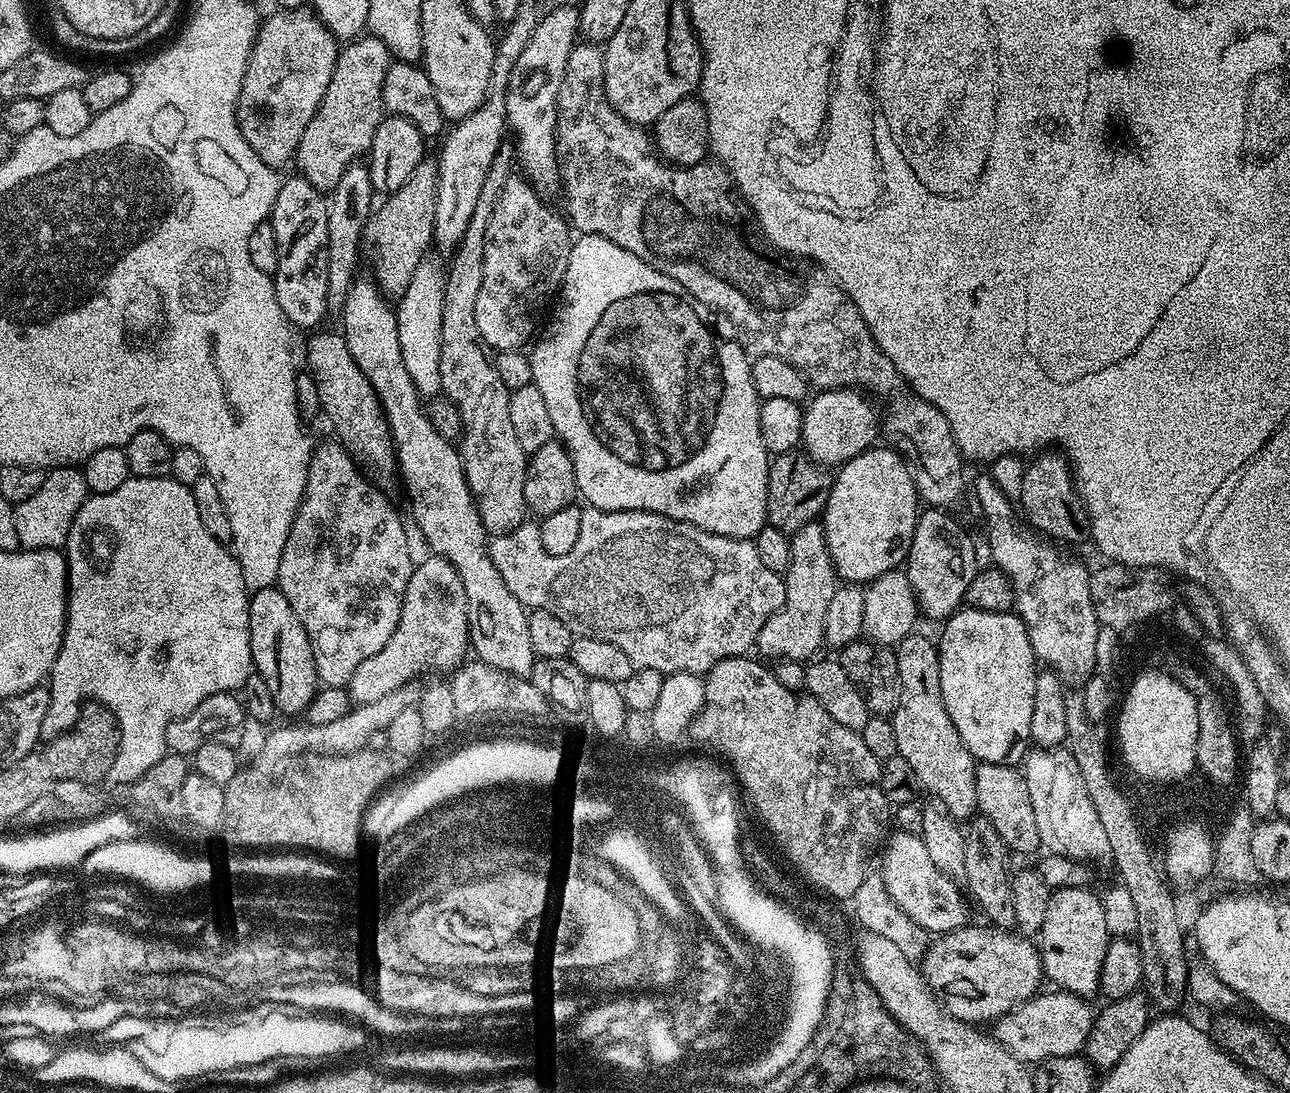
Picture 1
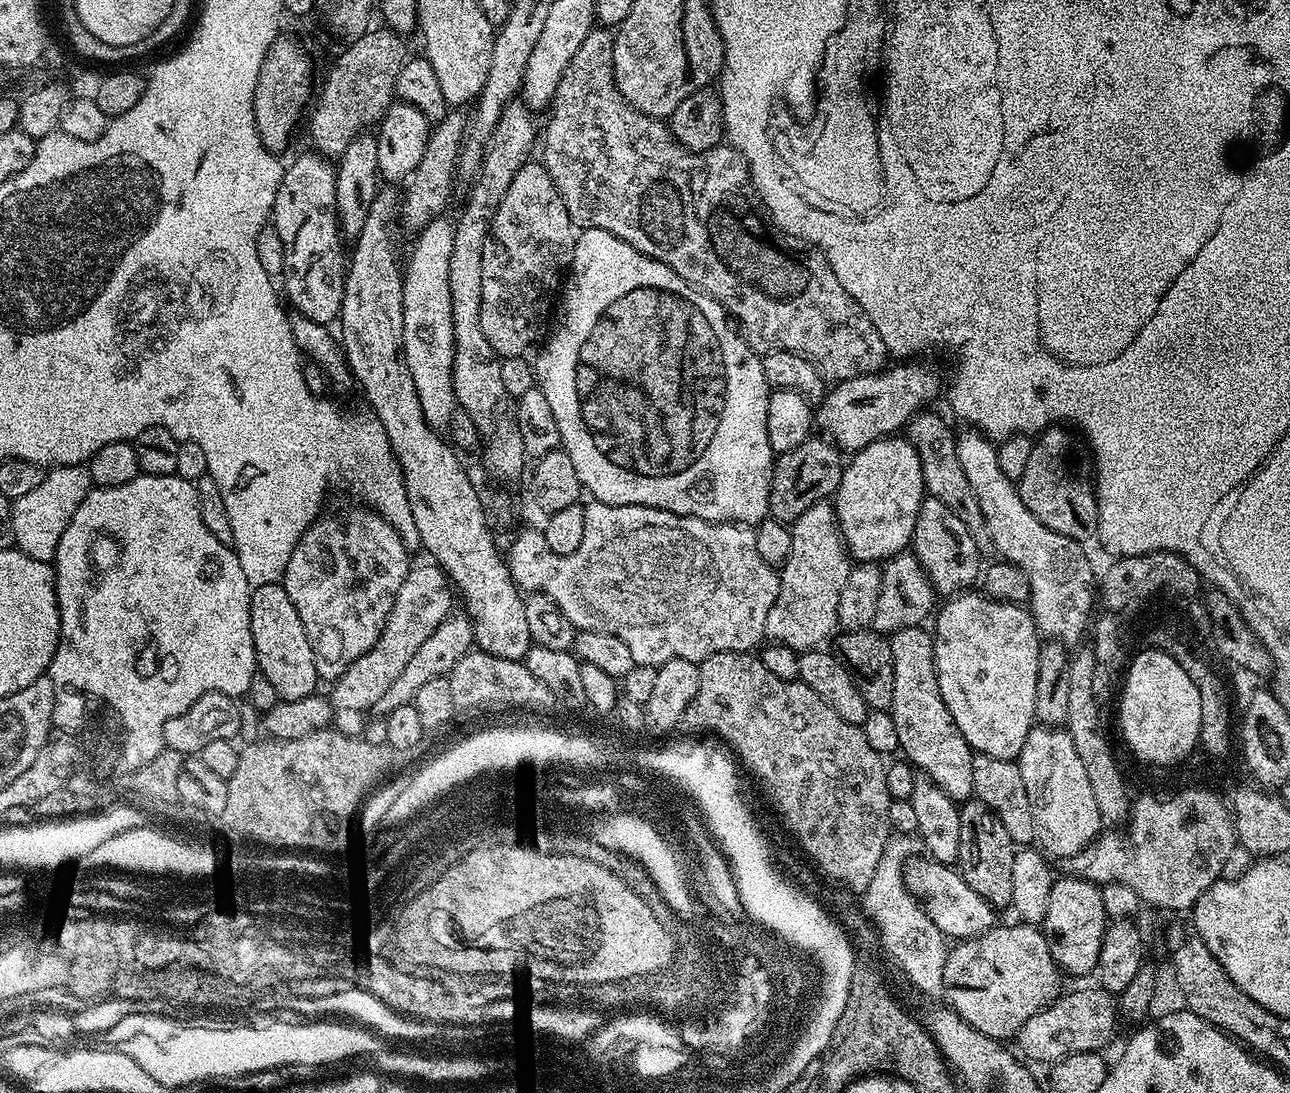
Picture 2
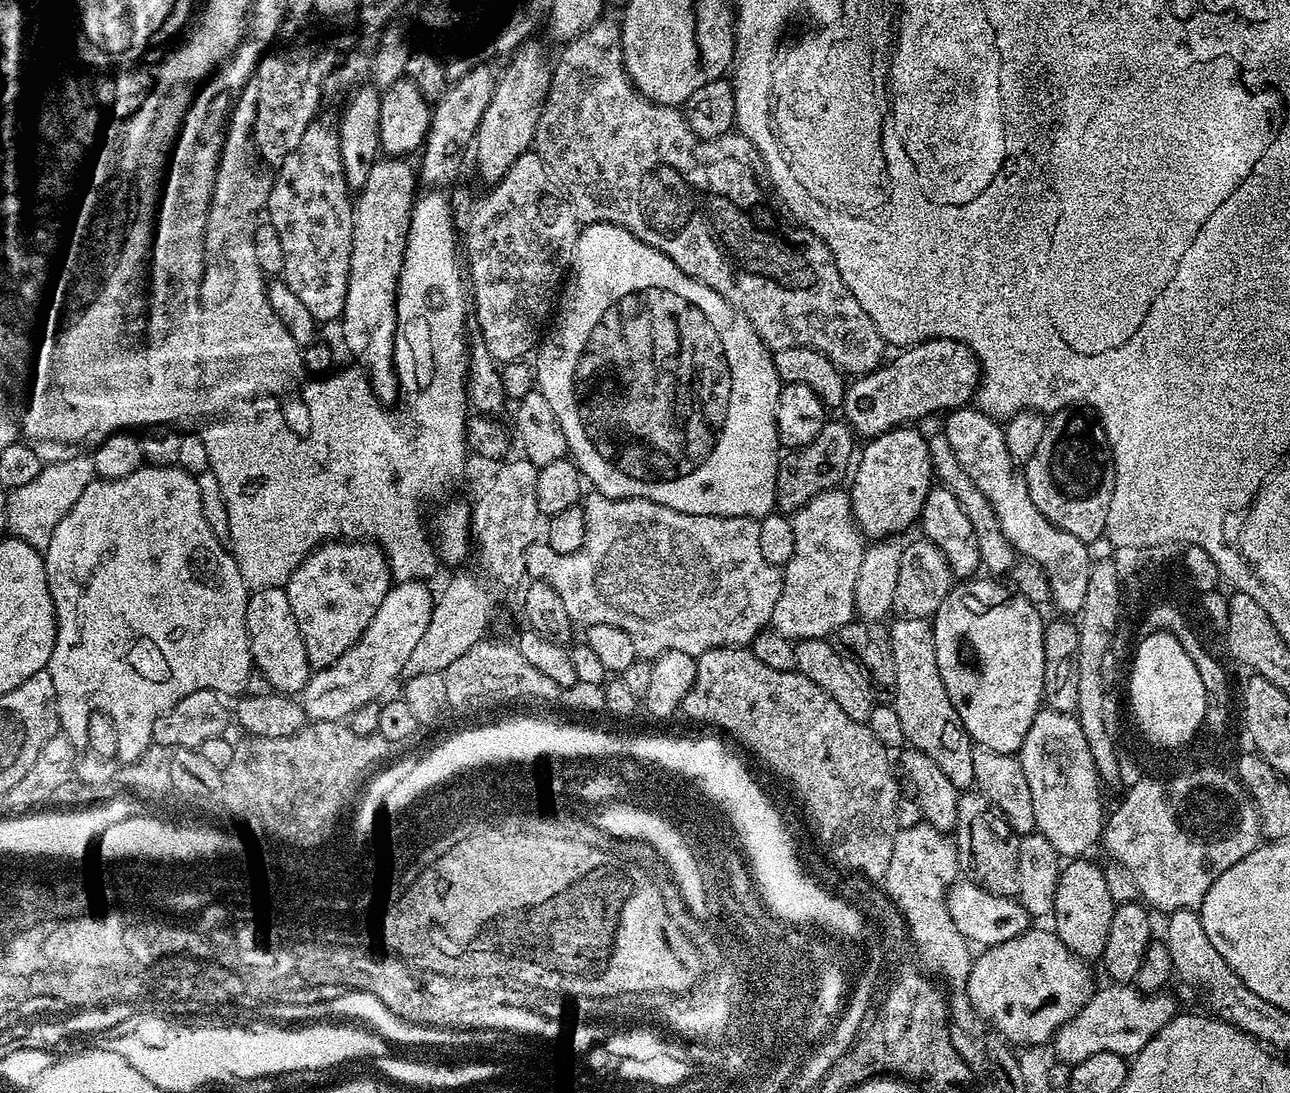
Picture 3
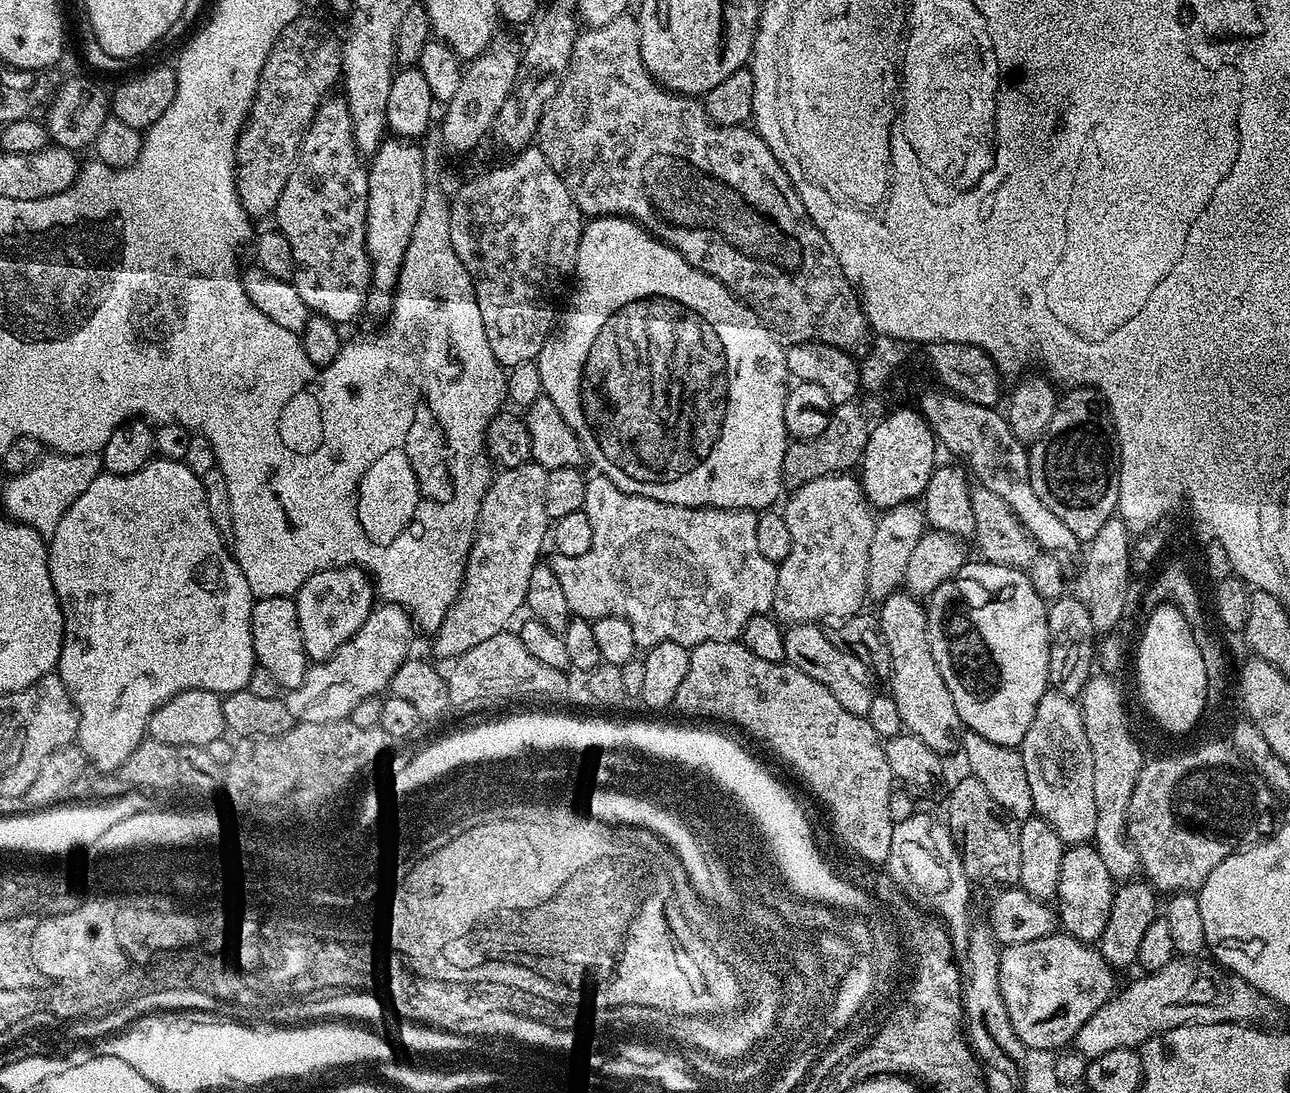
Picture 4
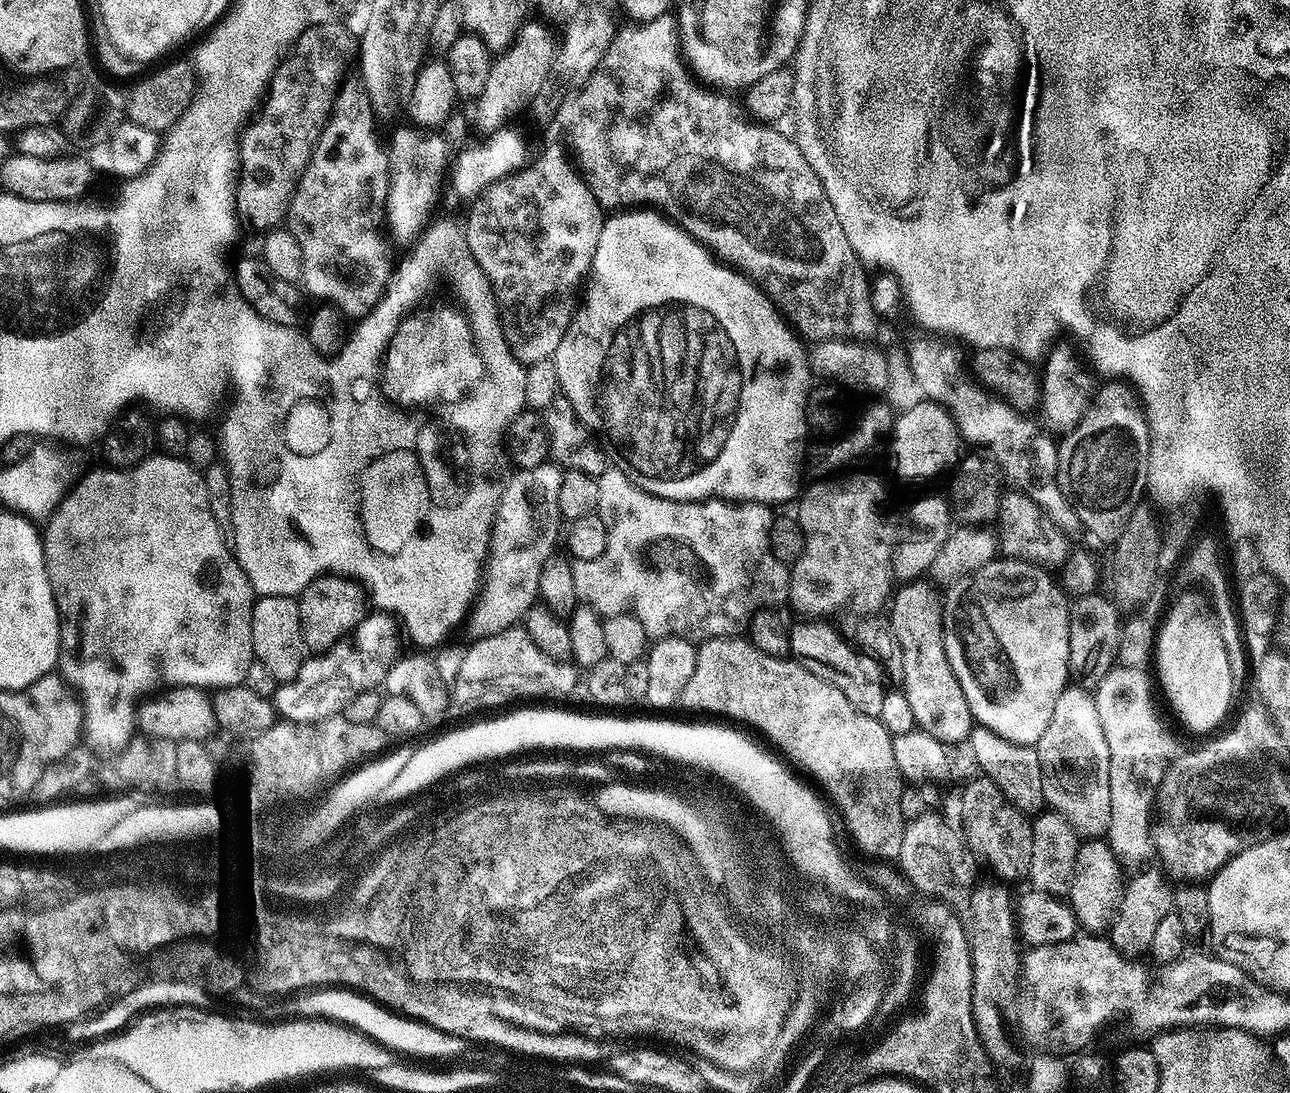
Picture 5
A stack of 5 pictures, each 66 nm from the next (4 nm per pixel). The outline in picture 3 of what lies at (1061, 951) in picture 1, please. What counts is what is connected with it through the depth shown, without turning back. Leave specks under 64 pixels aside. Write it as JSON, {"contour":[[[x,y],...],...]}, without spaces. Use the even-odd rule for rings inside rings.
{"contour":[[[1072,858],[1063,865],[1058,890],[1054,894],[1054,906],[1050,917],[1051,923],[1054,922],[1056,937],[1068,947],[1074,955],[1080,957],[1085,962],[1099,961],[1104,954],[1106,946],[1106,934],[1110,934],[1110,918],[1114,918],[1116,913],[1116,903],[1110,898],[1109,877],[1104,876],[1102,869],[1091,864],[1088,858]]]}

